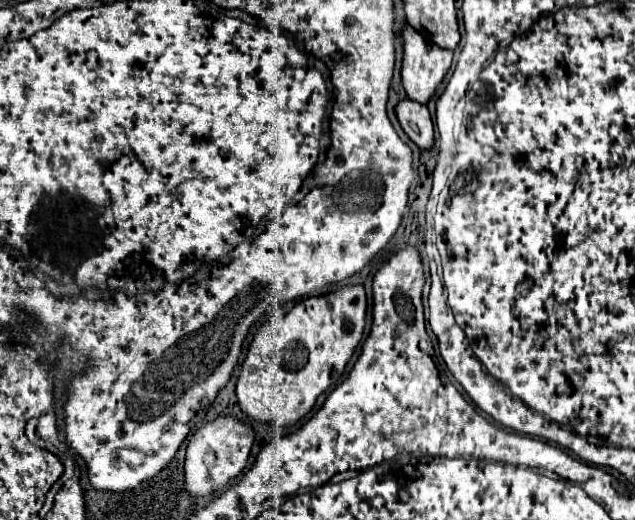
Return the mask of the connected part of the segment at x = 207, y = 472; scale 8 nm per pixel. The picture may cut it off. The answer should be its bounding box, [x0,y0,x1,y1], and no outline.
[185,416,253,498]

